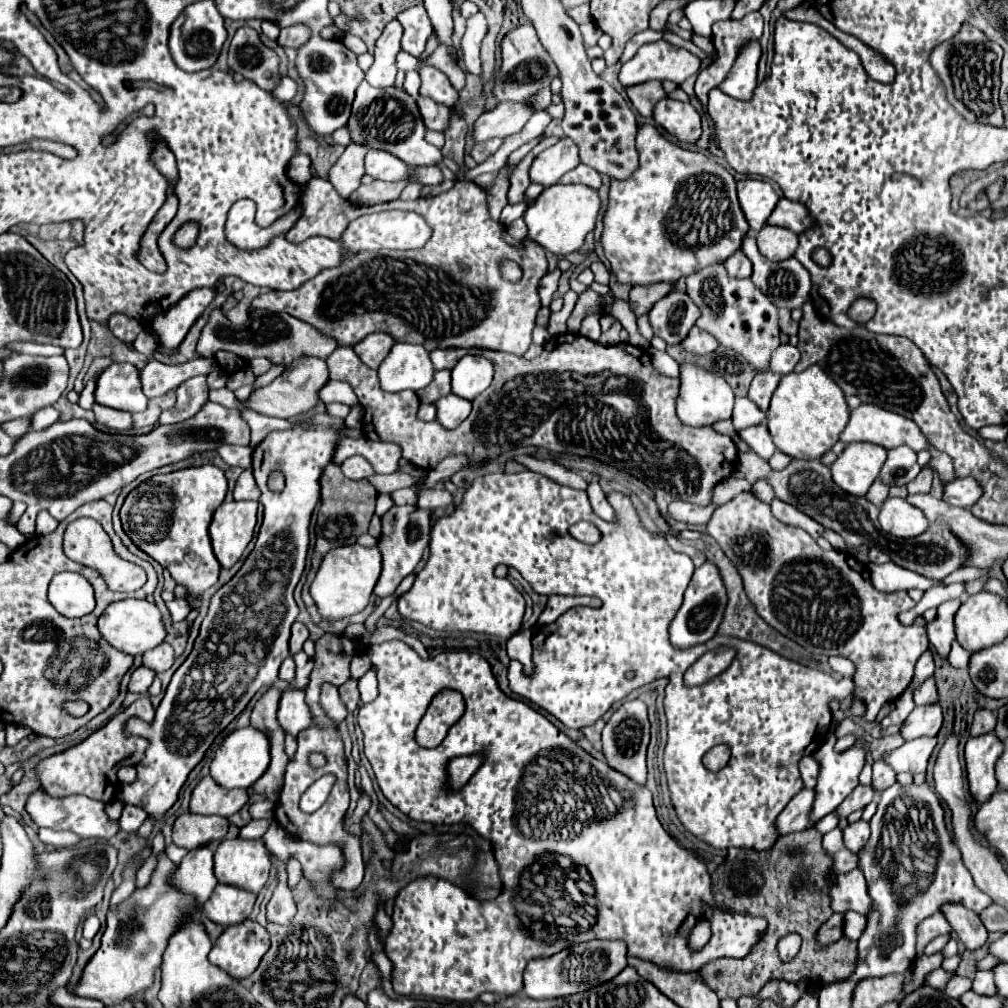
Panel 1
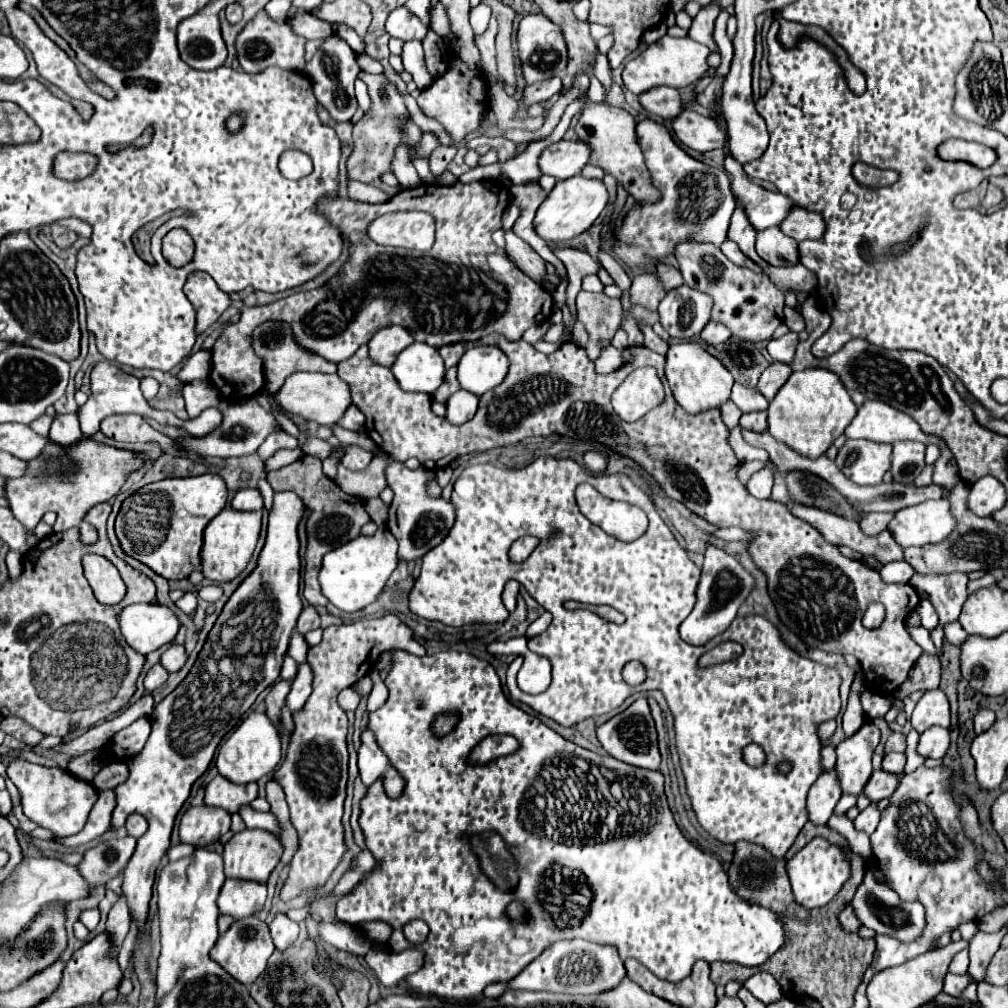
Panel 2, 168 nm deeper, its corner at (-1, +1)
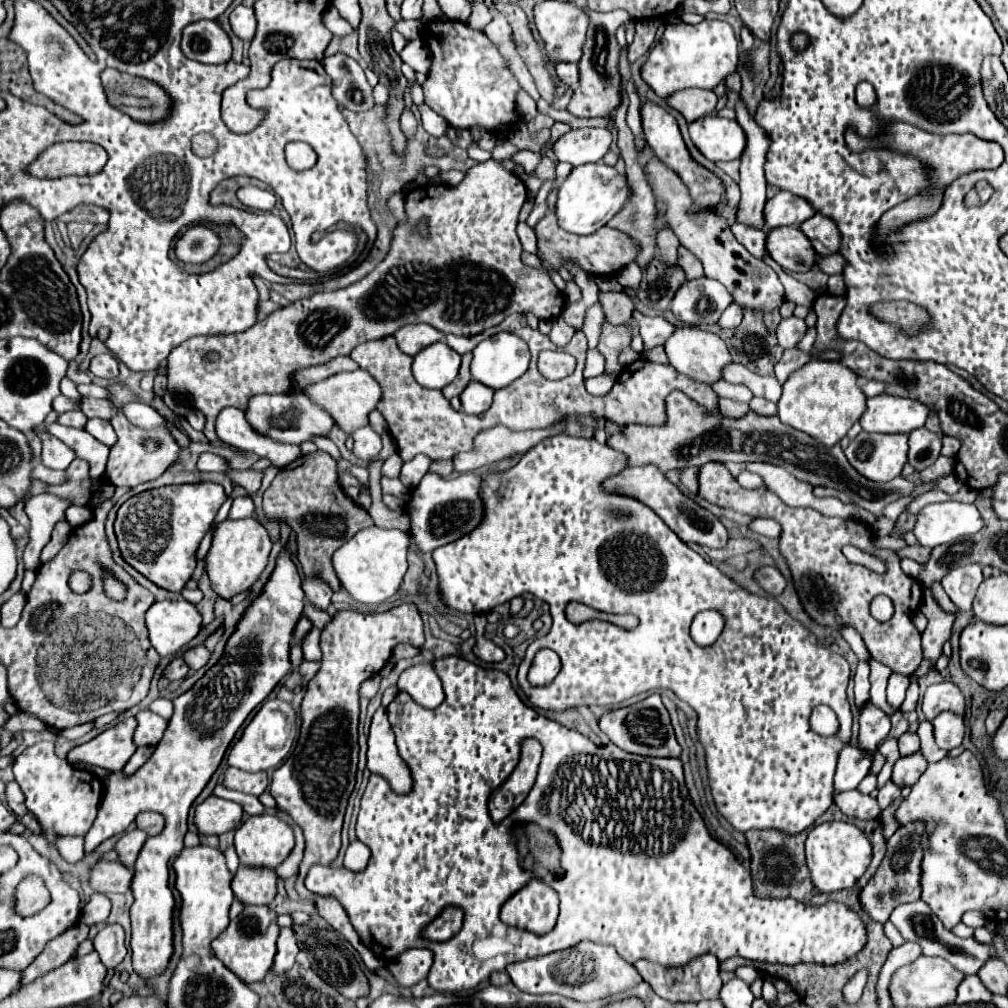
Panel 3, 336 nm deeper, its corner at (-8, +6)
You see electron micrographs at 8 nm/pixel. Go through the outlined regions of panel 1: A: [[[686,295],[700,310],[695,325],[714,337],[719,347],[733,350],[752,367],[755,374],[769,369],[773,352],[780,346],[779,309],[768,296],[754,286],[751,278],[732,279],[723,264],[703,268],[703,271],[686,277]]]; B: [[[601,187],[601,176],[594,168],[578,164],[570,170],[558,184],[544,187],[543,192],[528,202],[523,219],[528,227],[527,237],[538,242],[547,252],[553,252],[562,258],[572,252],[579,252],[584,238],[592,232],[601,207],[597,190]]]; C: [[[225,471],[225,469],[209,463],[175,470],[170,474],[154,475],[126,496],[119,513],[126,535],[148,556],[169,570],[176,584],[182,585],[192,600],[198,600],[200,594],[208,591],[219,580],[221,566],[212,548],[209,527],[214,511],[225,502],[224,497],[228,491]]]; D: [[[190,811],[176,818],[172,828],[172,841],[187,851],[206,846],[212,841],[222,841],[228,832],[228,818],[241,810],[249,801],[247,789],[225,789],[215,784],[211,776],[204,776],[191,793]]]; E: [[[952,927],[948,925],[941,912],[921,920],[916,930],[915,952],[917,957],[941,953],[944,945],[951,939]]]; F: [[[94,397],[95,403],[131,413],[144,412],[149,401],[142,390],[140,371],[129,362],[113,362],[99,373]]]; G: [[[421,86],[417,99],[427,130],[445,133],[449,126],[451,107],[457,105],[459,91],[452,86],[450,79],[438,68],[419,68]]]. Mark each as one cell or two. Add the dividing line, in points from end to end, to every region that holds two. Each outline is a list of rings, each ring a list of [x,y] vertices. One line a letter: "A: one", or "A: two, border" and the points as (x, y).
A: one
B: two, border (559, 183), (580, 183), (596, 190)
C: one
D: two, border (189, 811), (223, 815), (227, 819)
E: two, border (949, 935), (940, 934), (934, 937), (923, 949), (925, 954)
F: one
G: two, border (419, 97), (430, 98), (450, 107)

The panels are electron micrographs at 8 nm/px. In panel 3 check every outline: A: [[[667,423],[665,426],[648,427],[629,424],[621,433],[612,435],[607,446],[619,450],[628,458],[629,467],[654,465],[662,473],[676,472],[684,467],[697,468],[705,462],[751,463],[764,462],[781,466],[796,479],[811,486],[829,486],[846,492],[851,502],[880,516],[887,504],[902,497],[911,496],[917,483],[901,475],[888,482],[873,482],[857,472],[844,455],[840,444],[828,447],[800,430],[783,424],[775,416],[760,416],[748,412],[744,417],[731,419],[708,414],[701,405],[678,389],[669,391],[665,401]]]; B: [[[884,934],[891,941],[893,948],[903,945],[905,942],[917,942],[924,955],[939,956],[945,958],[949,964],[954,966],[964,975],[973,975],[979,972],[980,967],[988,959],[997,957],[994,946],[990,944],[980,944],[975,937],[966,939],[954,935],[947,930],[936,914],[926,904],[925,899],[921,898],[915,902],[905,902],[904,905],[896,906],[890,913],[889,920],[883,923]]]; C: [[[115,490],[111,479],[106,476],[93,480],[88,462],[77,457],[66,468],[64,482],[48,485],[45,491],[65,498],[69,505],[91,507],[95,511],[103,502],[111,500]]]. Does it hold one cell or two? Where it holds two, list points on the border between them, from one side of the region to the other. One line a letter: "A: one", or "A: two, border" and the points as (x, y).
A: one
B: two, border (889, 920), (897, 931), (906, 941)
C: one

